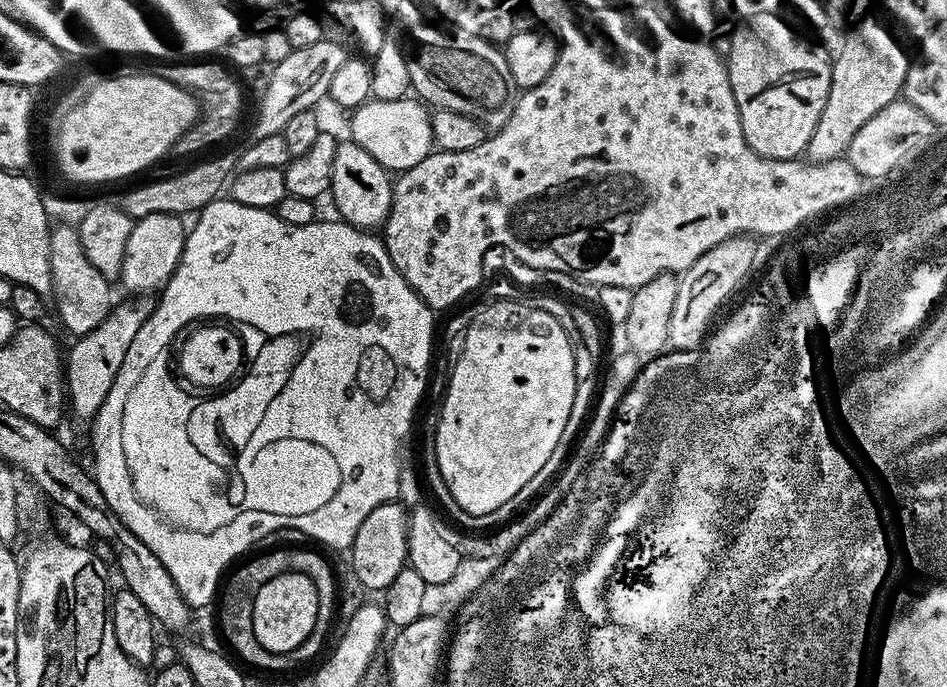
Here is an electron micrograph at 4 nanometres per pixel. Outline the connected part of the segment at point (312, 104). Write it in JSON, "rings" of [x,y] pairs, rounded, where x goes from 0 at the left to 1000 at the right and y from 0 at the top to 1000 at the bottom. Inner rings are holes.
{"rings":[[[343,55],[332,61],[332,67],[322,67],[319,73],[309,70],[307,79],[293,93],[286,95],[283,124],[275,140],[275,153],[270,157],[270,182],[264,195],[266,204],[285,201],[285,195],[297,195],[306,172],[325,159],[333,159],[337,146],[345,141],[348,119],[353,108],[370,84],[355,58]]]}

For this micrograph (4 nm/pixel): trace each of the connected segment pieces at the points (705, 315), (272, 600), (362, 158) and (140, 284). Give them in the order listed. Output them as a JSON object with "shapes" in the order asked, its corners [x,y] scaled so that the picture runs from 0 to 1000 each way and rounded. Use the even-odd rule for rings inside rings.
{"shapes":[[[[774,346],[746,364],[746,370],[719,397],[712,447],[704,475],[704,499],[715,511],[724,512],[742,499],[743,486],[756,448],[785,410],[794,390],[794,355],[790,346]]],[[[296,833],[288,837],[281,849],[271,854],[266,869],[266,910],[272,934],[286,949],[305,949],[318,937],[324,926],[335,918],[338,900],[338,863],[334,846],[320,833]]],[[[367,201],[356,208],[353,227],[353,253],[348,287],[355,295],[359,314],[367,326],[373,326],[376,335],[397,335],[410,317],[414,298],[414,271],[416,262],[410,246],[404,245],[382,213],[378,213]]],[[[158,311],[140,325],[137,346],[133,346],[129,393],[125,403],[126,412],[131,412],[135,428],[152,434],[157,429],[155,425],[168,426],[176,413],[194,368],[196,342],[194,323],[191,316],[180,311]]]]}

